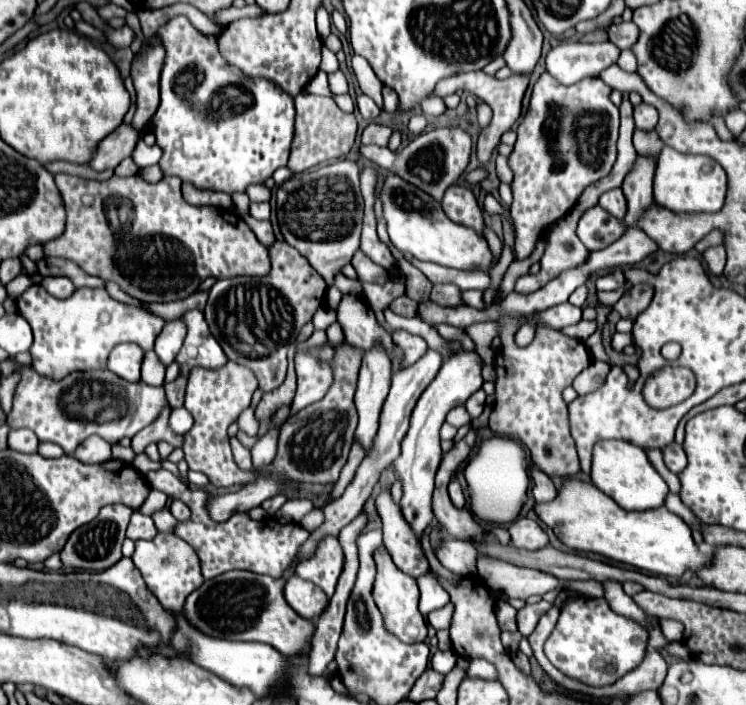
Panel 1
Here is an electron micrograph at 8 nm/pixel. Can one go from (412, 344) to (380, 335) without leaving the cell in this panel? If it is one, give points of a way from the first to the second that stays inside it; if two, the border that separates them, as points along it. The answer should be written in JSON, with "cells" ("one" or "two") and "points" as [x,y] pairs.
{"cells":"two","points":[[391,334],[392,341],[395,342],[395,344],[399,346],[400,351],[403,352],[402,361],[399,364],[399,370]]}

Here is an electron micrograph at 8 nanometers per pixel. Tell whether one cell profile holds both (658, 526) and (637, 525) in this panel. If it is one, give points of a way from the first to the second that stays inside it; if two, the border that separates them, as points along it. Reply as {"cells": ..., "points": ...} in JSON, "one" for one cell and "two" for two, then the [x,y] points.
{"cells":"one","points":[[647,528]]}

